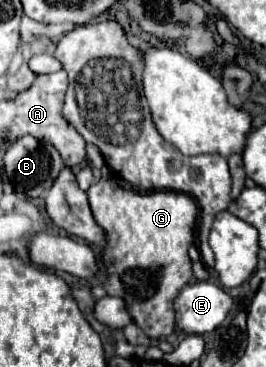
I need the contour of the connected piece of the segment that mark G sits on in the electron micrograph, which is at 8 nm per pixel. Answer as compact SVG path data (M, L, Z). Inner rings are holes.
M108 177L90 185L86 193L92 215L106 233L102 249L106 279L102 287L108 295L126 301L130 317L150 339L170 337L174 333L172 301L192 279L188 247L194 239L194 223L198 215L194 199L174 191L140 195L110 183Z

